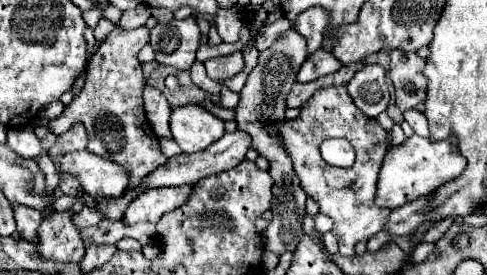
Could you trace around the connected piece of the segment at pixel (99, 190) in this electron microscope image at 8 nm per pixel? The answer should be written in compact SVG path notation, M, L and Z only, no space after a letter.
M91 151L67 153L59 171L71 173L81 181L81 189L93 199L119 197L129 185L129 171L109 159L101 159Z

